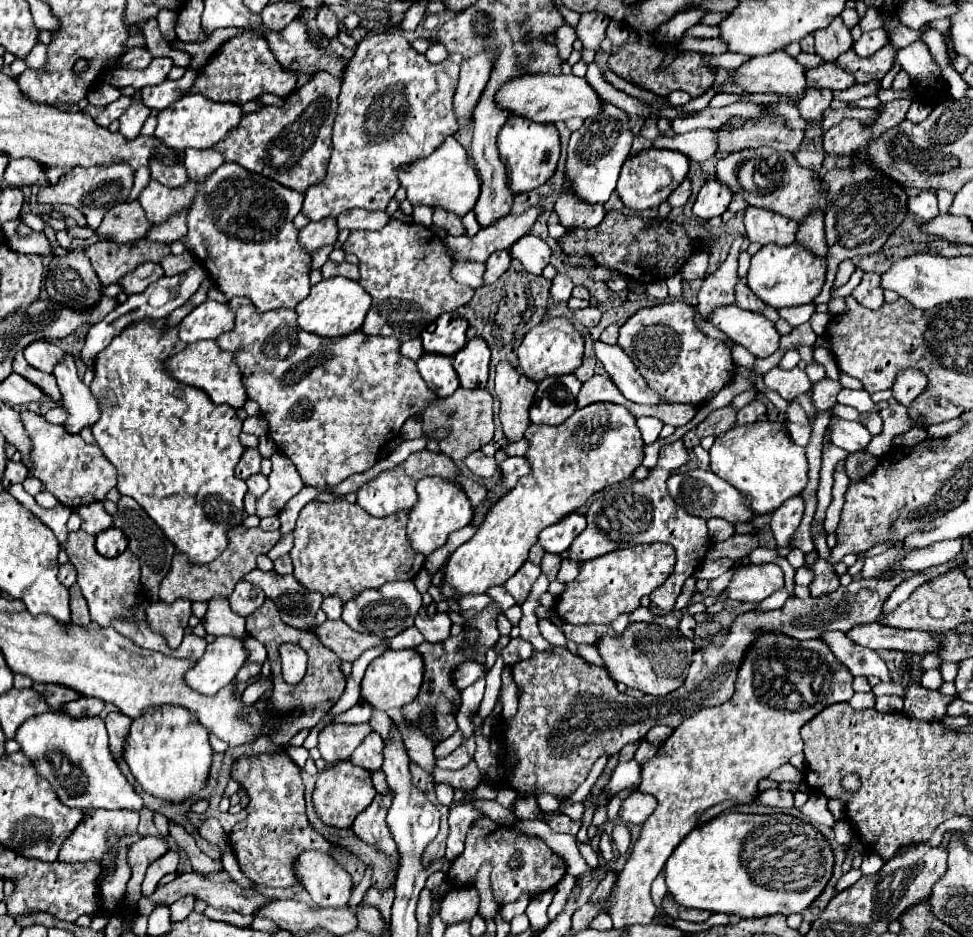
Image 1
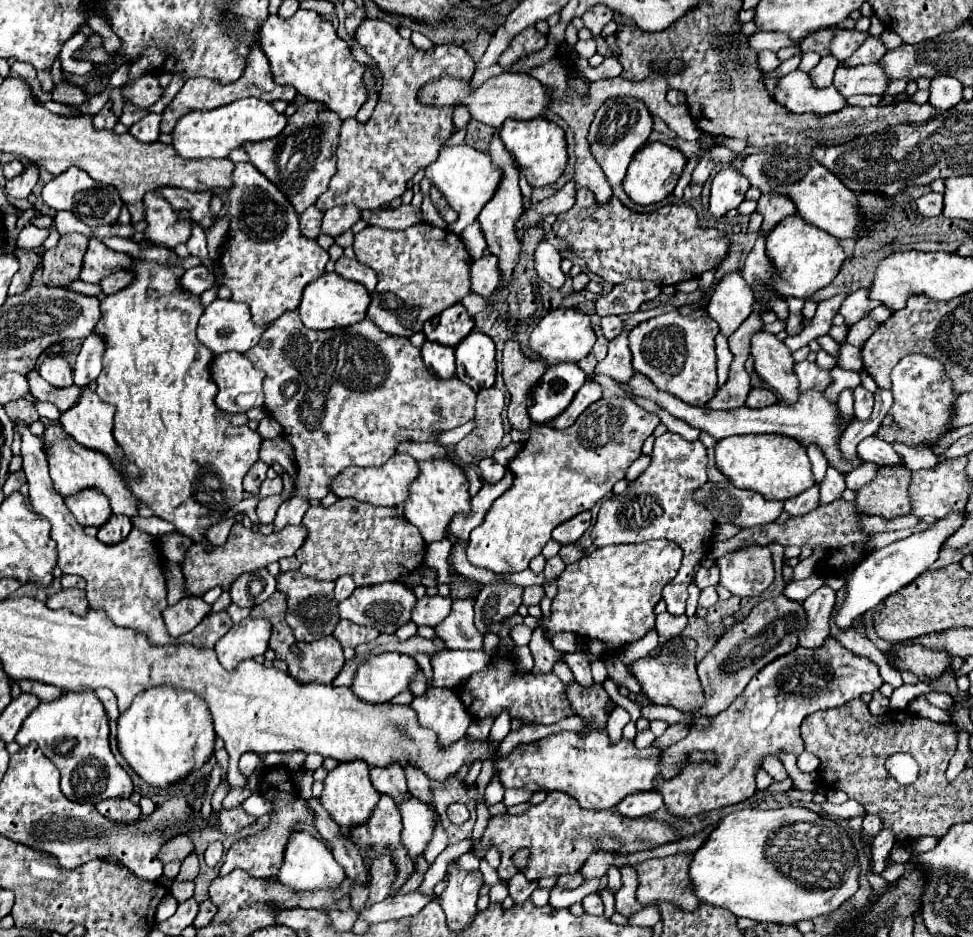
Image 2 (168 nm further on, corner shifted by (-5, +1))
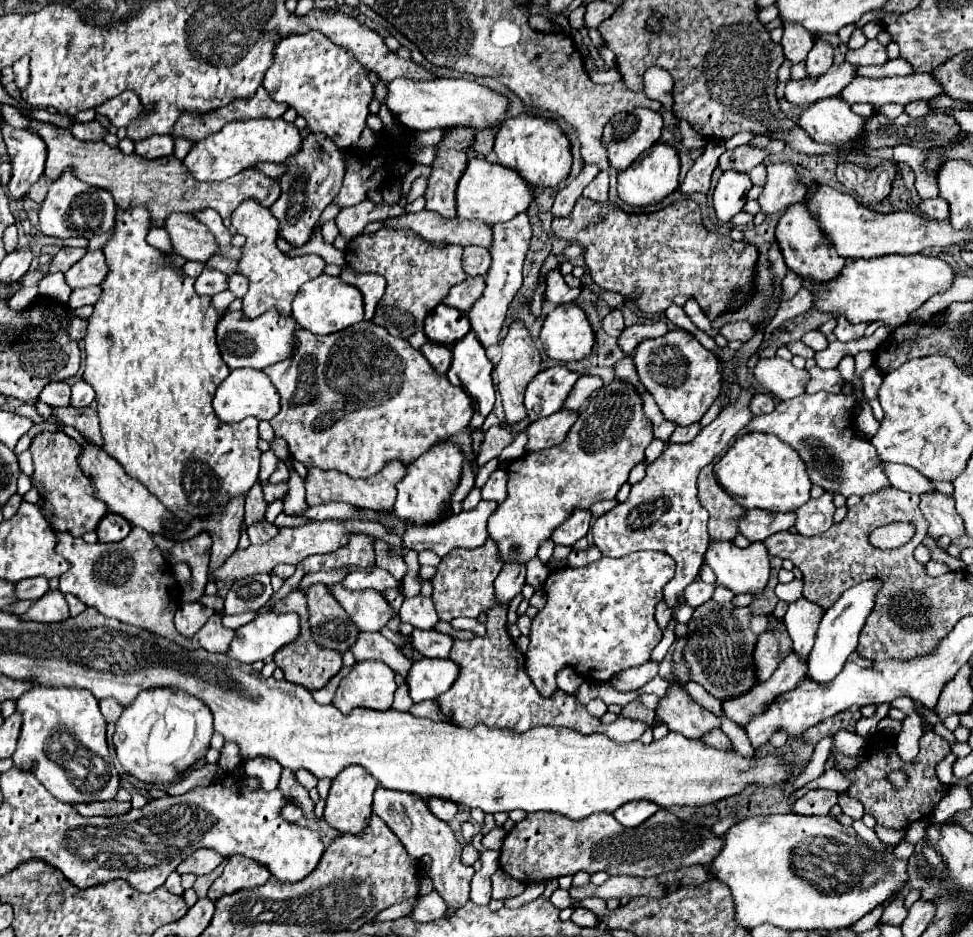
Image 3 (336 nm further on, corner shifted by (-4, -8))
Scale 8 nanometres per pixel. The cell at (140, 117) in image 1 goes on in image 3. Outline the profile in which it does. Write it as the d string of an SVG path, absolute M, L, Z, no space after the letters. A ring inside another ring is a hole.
M155 136L155 138L147 138L147 142L139 142L139 146L135 146L135 152L147 160L153 158L163 158L163 156L171 156L173 154L173 138L167 136Z

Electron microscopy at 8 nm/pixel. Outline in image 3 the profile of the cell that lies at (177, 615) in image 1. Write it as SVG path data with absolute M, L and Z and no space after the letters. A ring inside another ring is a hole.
M185 602L175 614L175 628L179 634L191 638L213 614L215 610L203 606L201 602Z

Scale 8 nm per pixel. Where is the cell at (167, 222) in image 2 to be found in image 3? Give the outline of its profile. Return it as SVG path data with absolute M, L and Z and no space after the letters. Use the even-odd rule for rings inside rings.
M171 214L171 218L167 218L165 230L169 232L177 254L187 260L197 260L205 264L211 256L219 254L219 244L215 242L215 236L195 216Z

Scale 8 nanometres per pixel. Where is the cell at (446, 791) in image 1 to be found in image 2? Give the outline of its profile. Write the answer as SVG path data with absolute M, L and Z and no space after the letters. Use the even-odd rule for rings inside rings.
M430 687L422 697L416 697L410 707L416 711L420 727L436 733L442 749L462 739L472 723L472 717L468 717L468 711L454 689Z

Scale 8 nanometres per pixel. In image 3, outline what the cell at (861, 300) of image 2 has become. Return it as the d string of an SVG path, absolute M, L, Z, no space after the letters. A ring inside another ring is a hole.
M837 318L837 328L833 330L835 338L839 342L849 342L849 340L859 340L865 336L865 328L867 324L859 324L859 326L849 326L849 322L845 318Z

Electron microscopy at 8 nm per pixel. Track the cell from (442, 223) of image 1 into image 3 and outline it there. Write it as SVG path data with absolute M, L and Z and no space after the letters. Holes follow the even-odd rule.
M449 128L447 134L443 136L443 140L435 146L435 160L431 164L431 176L427 180L427 190L425 190L425 208L437 214L443 214L445 218L455 218L457 210L455 210L455 188L459 178L463 176L465 168L467 168L467 152L471 150L475 142L475 128Z

